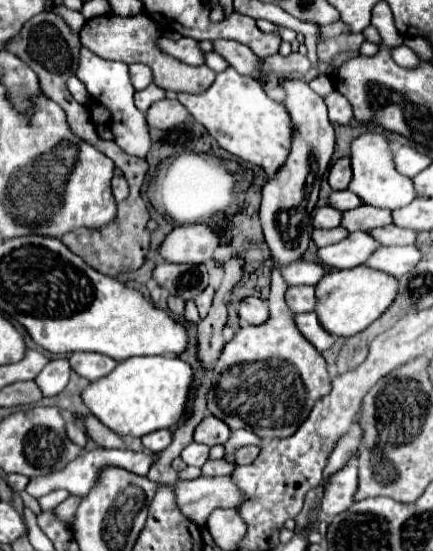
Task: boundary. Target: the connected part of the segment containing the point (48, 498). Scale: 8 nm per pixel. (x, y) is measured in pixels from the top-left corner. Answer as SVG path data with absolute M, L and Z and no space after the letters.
M60 489L60 491L52 491L52 493L44 495L44 497L40 497L38 501L40 501L40 507L42 507L42 509L50 509L50 507L60 505L60 503L62 503L64 499L68 499L68 497L70 497L70 493L64 491L64 489Z

